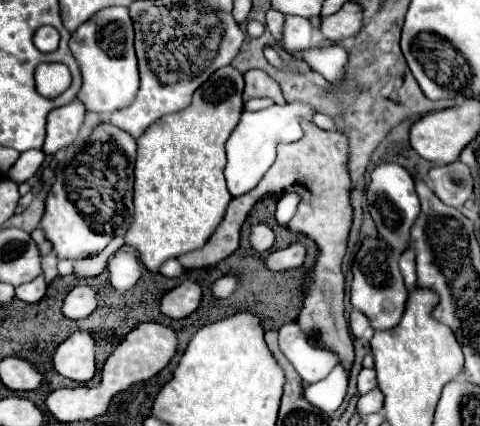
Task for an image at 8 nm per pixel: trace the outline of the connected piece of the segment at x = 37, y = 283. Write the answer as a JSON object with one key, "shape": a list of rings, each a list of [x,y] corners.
{"shape":[[[42,275],[36,277],[36,279],[30,281],[30,283],[24,283],[24,285],[16,287],[16,297],[18,297],[20,301],[26,301],[26,303],[36,303],[36,301],[40,301],[40,299],[44,297],[44,293],[46,293],[46,281],[44,281]]]}

